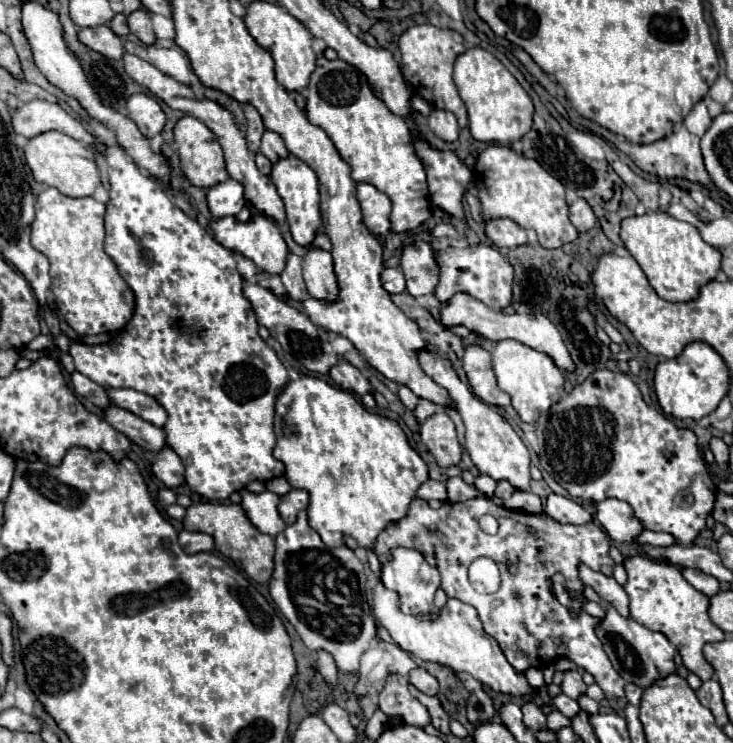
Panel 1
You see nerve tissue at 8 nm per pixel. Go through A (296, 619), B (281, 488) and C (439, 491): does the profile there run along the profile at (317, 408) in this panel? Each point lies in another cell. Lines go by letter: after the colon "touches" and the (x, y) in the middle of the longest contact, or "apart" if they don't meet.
A: touches (322, 539)
B: touches (288, 481)
C: touches (419, 486)

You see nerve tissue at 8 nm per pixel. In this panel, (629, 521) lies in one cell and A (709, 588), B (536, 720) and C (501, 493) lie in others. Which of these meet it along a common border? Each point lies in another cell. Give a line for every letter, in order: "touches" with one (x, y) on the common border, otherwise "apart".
A: apart
B: apart
C: apart

